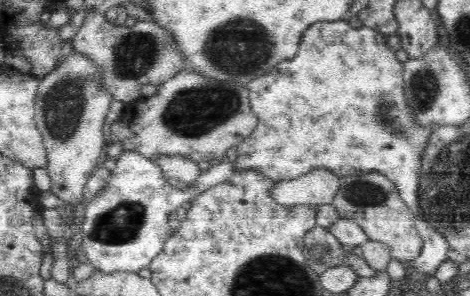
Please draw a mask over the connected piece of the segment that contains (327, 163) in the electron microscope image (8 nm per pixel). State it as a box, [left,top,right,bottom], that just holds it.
[236,19,448,275]

